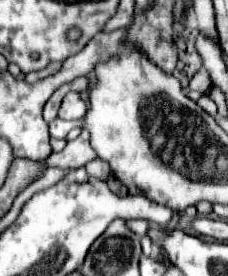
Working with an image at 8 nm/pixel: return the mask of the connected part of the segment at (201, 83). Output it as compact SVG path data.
M201 68L201 70L191 78L191 82L189 82L189 90L197 90L197 92L205 94L209 88L211 88L211 80L209 80L207 72Z

